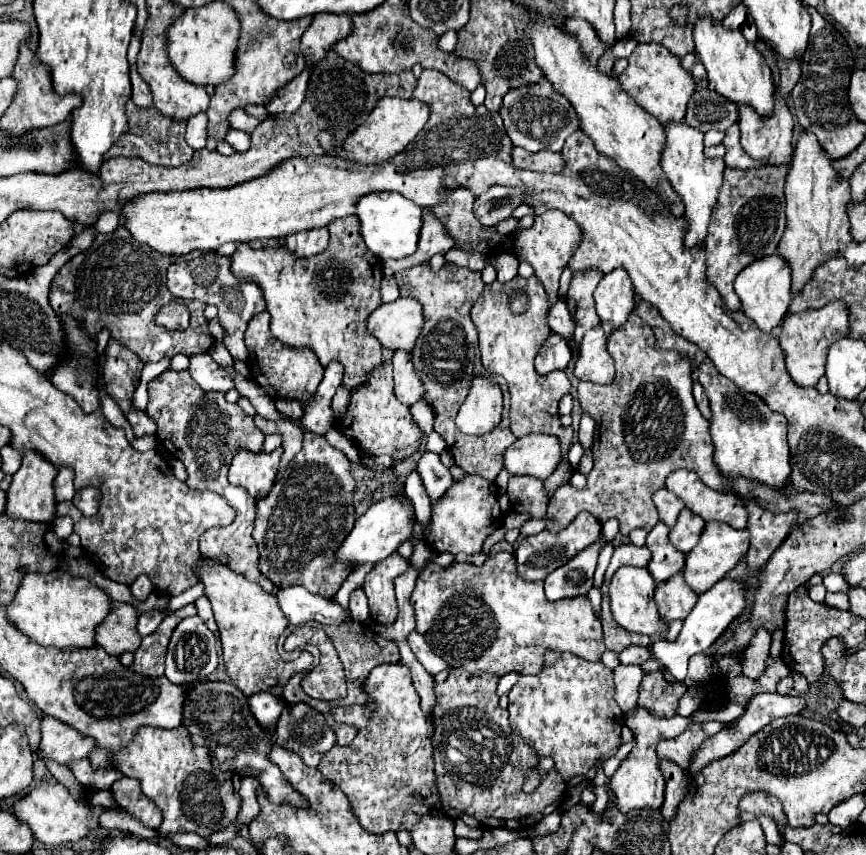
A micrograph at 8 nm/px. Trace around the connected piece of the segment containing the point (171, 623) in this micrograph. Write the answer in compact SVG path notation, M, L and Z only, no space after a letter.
M187 604L183 608L179 608L177 612L171 612L163 618L163 622L159 624L157 632L149 634L143 638L141 648L135 652L135 664L131 666L135 672L145 674L145 676L163 676L165 672L165 654L167 654L167 644L169 638L175 630L175 626L187 618L187 616L195 616L197 608L195 604Z

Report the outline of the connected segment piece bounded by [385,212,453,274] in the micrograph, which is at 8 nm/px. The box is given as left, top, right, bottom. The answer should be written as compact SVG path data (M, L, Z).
M425 212L417 252L413 256L407 256L401 260L385 260L385 266L389 268L389 274L397 274L403 268L423 264L431 256L435 256L439 252L449 252L451 248L453 248L453 240L449 240L449 236L445 236L443 224L435 216L429 216L429 212Z

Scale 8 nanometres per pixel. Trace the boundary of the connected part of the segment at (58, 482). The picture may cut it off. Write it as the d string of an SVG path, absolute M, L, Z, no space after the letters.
M59 468L59 474L53 482L53 490L55 490L55 500L57 502L65 502L65 500L73 498L73 494L75 494L73 468Z

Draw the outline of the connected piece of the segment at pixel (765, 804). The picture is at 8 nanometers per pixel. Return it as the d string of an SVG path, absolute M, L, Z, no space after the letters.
M753 792L749 796L743 796L739 810L755 812L755 814L769 814L777 824L785 824L785 814L781 808L781 802L775 796L769 796L765 792Z

